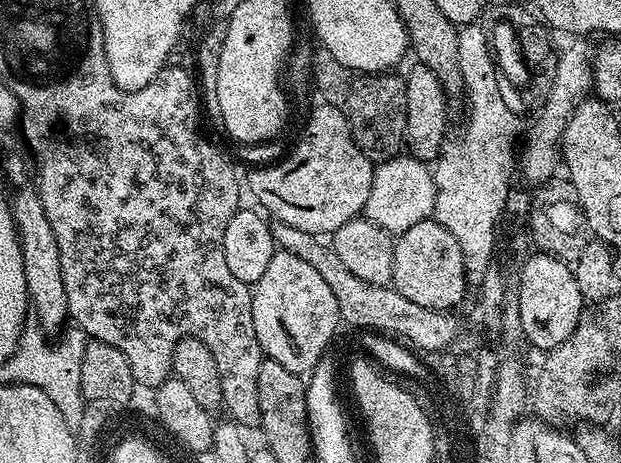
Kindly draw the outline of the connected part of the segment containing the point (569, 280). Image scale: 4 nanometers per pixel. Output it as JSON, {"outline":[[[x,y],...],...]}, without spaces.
{"outline":[[[544,253],[530,254],[521,270],[521,292],[519,293],[519,317],[523,317],[523,333],[527,343],[548,353],[557,347],[575,329],[583,310],[579,285],[575,285],[573,268],[564,259]]]}

